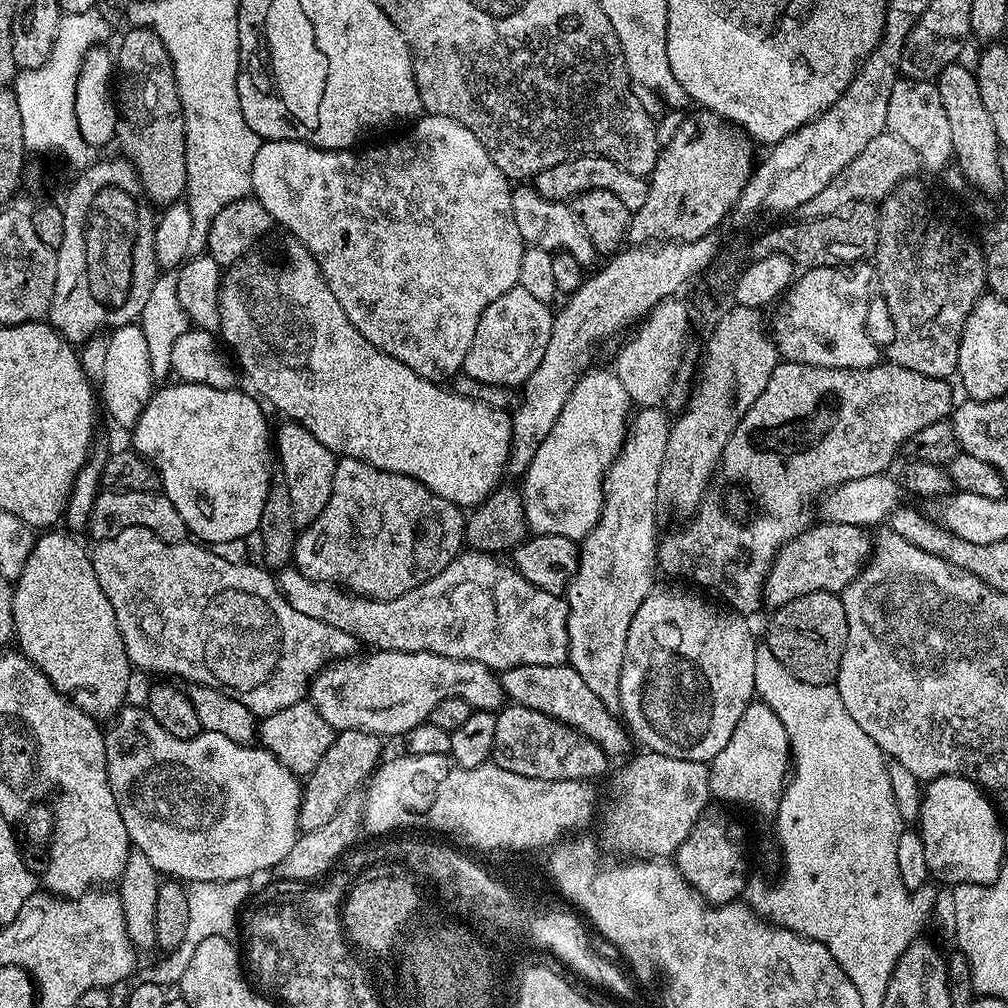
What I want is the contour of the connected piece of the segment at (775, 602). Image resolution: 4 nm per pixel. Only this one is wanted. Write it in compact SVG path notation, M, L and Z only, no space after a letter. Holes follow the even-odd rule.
M813 523L805 532L787 540L778 550L764 583L763 603L775 610L802 594L841 593L861 572L872 555L874 540L859 524ZM820 523L820 524L819 524Z

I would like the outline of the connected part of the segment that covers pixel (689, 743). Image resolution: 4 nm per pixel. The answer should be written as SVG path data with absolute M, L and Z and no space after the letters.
M656 586L649 592L647 598L642 602L642 606L638 606L638 614L634 614L634 622L630 622L630 634L626 634L626 654L622 662L620 707L618 710L629 733L639 743L641 740L647 751L666 754L670 758L710 762L716 757L718 750L722 750L722 746L726 746L726 742L730 742L730 734L734 734L734 726L738 726L738 718L742 718L742 714L748 709L748 705L753 703L756 696L754 662L756 661L758 641L752 637L752 628L744 621L747 619L741 613L731 610L725 611L723 607L720 607L721 609L715 608L710 601L695 596L695 594L700 594L692 592L687 592L684 588L660 588L660 586Z

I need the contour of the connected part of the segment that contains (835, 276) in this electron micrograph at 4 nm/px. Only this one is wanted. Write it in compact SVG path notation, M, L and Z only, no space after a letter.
M868 262L801 271L783 297L776 321L770 324L781 357L789 364L823 368L869 368L881 363L882 348L868 333L868 303L872 300L872 288L874 292L874 268Z

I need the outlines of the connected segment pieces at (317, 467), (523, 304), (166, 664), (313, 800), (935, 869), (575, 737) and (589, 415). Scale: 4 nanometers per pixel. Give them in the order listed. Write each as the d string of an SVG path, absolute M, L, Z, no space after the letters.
M284 422L274 432L274 452L278 457L279 471L286 474L286 482L290 486L290 506L294 506L294 522L297 529L303 530L314 523L318 514L326 510L326 502L330 502L330 494L334 486L334 470L338 459L310 430L306 430L295 422Z
M519 286L506 290L502 298L494 298L482 318L478 318L478 330L474 330L474 342L464 359L463 375L474 378L479 384L498 384L509 390L522 386L538 370L542 354L550 342L553 309L543 304L534 294Z
M131 528L122 530L122 534L114 534L114 538L106 538L99 541L91 549L90 555L94 574L98 574L98 586L102 586L102 594L110 598L110 606L114 606L114 618L118 622L118 630L122 634L122 642L126 646L128 661L133 669L144 672L169 672L172 676L181 676L192 684L210 686L214 690L222 690L222 694L230 694L230 698L238 698L242 706L246 706L258 718L278 714L278 710L286 710L286 706L294 706L299 700L305 699L310 692L310 681L329 664L337 660L347 660L357 655L356 637L346 634L346 630L338 630L318 618L306 618L299 610L294 610L290 602L280 593L276 585L275 575L269 569L256 564L235 564L224 556L219 556L219 551L205 546L200 542L185 542L183 544L171 544L158 534L154 534L145 528Z
M346 730L336 732L334 742L326 754L322 754L322 762L314 766L312 773L306 777L302 784L302 799L300 802L300 826L305 832L318 830L330 822L330 818L341 815L348 795L356 787L363 785L371 777L381 763L380 756L381 737L372 732L362 730Z
M957 774L927 781L920 798L919 820L926 866L933 877L945 880L948 886L986 884L996 879L1006 862L1002 817L975 780Z
M514 703L496 712L492 760L502 770L510 770L510 774L522 774L526 778L589 782L595 781L595 776L602 775L610 764L610 757L586 738L586 734L546 714L538 714L538 710Z
M585 371L574 390L570 390L557 422L522 475L524 520L537 536L562 534L562 538L580 542L600 517L604 476L616 460L630 427L630 401L626 386L622 386L615 371L592 371Z

